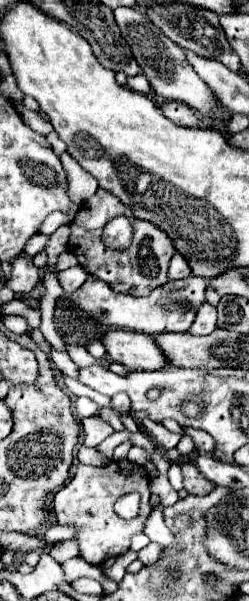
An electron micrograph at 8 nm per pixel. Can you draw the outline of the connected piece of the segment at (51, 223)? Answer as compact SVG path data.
M55 211L55 213L51 213L51 215L43 221L43 225L41 225L41 233L51 235L51 233L53 233L57 227L61 227L61 225L67 225L67 215Z

